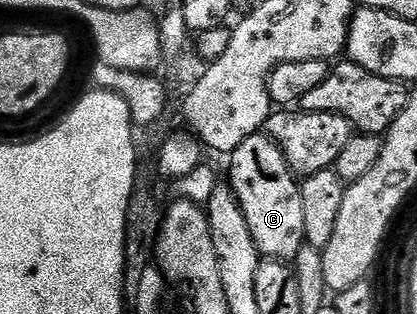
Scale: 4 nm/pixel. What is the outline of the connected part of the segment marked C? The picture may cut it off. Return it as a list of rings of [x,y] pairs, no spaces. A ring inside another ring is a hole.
[[[260,130],[229,153],[229,160],[229,183],[241,206],[241,214],[245,214],[245,222],[249,222],[260,257],[294,261],[305,243],[305,210],[301,206],[301,184],[291,171],[287,155],[272,136]]]

